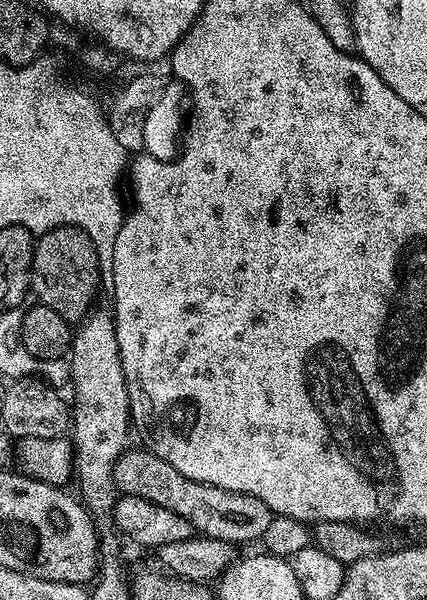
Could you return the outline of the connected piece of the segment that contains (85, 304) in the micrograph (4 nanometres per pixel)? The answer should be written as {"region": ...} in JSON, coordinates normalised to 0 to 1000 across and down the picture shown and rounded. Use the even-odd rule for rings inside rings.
{"region":[[[141,375],[94,390],[77,403],[73,488],[94,507],[119,512],[164,538],[187,537],[211,517],[208,505],[227,482],[227,410],[194,383],[173,375]]]}

